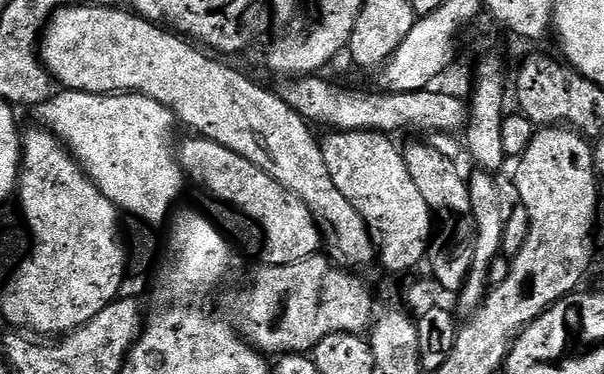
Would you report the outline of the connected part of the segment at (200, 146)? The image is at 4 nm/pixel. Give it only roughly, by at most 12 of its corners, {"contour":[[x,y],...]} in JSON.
{"contour":[[197,135],[183,174],[262,232],[263,266],[323,248],[312,210],[236,151]]}

